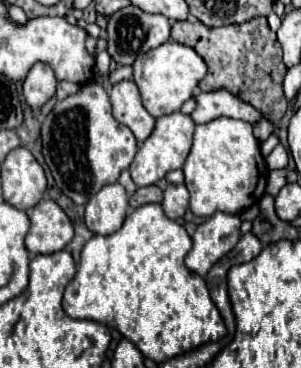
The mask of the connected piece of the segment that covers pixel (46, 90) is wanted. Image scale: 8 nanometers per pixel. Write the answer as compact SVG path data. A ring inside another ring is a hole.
M34 64L24 80L24 100L32 110L42 108L56 94L56 76L48 64Z

